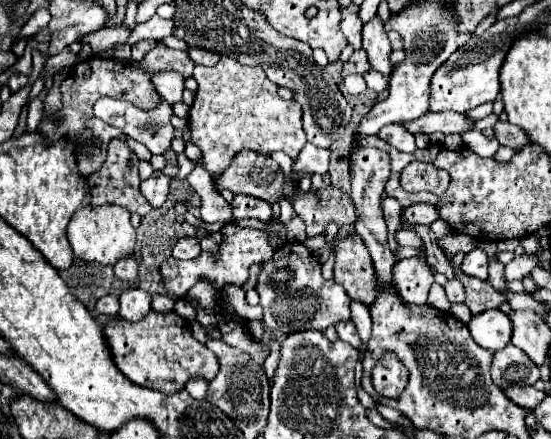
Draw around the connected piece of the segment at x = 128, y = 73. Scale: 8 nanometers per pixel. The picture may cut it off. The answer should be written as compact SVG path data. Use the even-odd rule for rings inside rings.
M158 44L156 48L152 48L138 66L128 64L128 62L120 62L120 60L114 60L114 58L96 58L96 56L92 56L92 58L88 58L84 62L78 62L70 70L68 78L60 84L62 108L56 114L52 114L52 116L44 116L42 122L38 124L38 132L46 138L46 144L52 144L52 142L56 142L60 138L74 140L76 142L74 144L76 164L78 164L80 174L86 176L86 178L90 174L94 174L96 170L100 170L100 166L104 164L108 140L112 140L112 138L126 140L126 144L138 156L138 160L150 160L150 156L152 156L150 150L146 146L142 146L140 142L136 142L132 138L126 138L124 134L110 136L110 126L92 114L92 106L94 106L94 102L100 96L112 96L112 98L128 100L128 102L132 102L134 106L138 106L142 110L152 110L158 104L160 96L154 90L148 72L158 72L158 70L176 70L184 78L190 78L192 70L194 70L194 62L190 60L186 50L172 50L172 48L164 46L164 44Z

